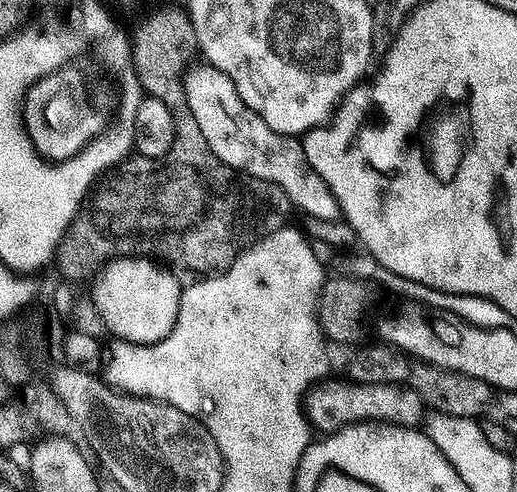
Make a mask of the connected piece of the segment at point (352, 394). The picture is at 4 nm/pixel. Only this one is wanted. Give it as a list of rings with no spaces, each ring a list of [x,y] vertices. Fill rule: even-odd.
[[[324,380],[316,384],[306,394],[305,412],[308,422],[320,434],[336,433],[338,429],[344,429],[347,425],[355,425],[359,421],[383,421],[386,425],[410,425],[420,424],[423,417],[425,402],[423,396],[406,383],[398,385],[356,385]]]

